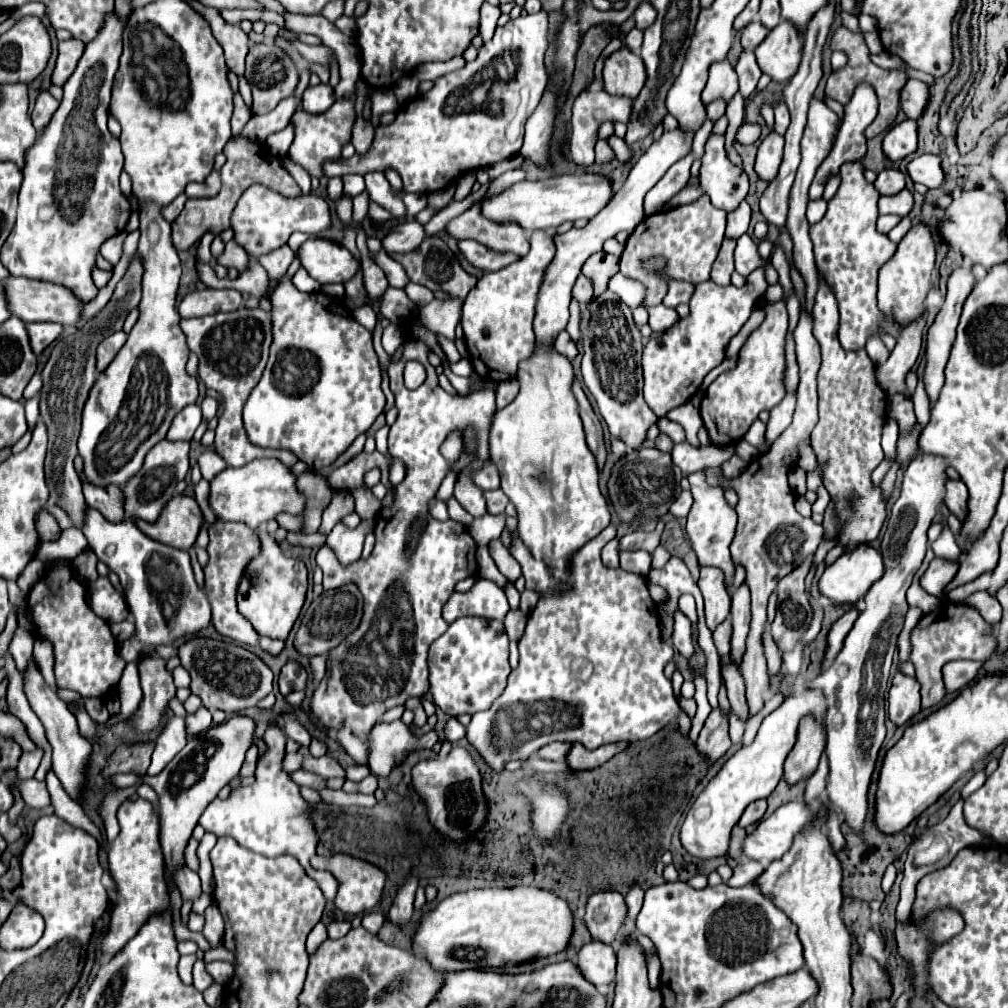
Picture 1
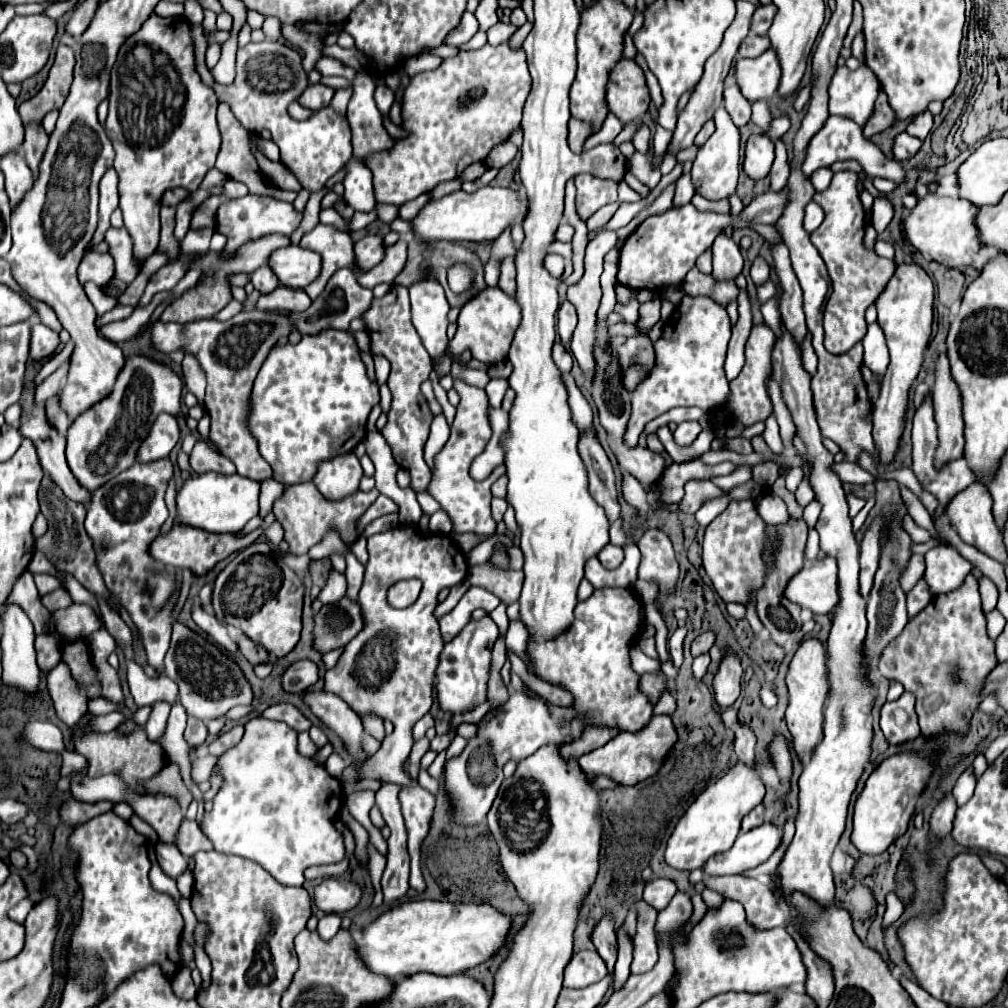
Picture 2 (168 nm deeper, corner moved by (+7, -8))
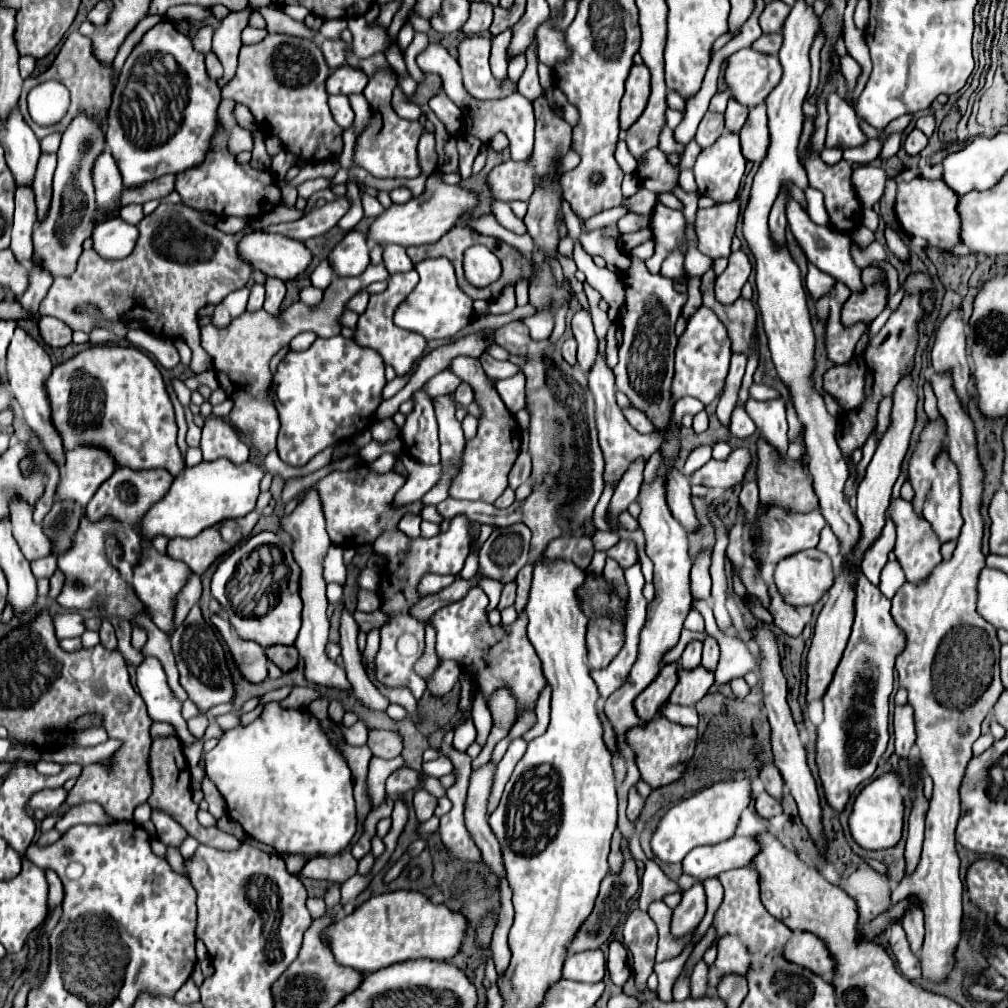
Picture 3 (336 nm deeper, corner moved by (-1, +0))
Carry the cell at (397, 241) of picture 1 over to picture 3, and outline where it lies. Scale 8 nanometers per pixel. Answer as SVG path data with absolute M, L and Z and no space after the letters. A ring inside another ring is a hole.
M350 230L344 240L330 252L330 262L338 276L358 276L370 264L370 248L366 234Z

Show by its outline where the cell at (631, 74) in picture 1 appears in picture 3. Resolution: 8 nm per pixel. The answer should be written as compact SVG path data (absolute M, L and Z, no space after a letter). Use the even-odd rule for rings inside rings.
M640 64L632 66L630 76L626 80L626 92L620 102L620 128L628 130L646 108L650 96L650 70Z

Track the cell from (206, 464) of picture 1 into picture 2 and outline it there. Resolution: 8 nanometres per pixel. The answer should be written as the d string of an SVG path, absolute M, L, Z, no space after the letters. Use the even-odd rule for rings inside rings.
M198 440L190 452L190 466L194 472L220 472L220 474L234 474L236 466L230 458L222 456L208 440Z

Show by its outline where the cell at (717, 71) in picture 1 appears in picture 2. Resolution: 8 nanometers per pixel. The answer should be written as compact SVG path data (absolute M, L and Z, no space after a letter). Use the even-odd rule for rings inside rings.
M720 106L714 114L714 122L716 122L716 132L710 136L710 140L700 148L694 164L692 164L692 180L694 180L694 188L700 196L704 196L706 200L722 200L728 198L736 192L736 184L738 184L738 172L740 172L740 132L734 126L734 122L730 122L730 116L726 114L724 106Z

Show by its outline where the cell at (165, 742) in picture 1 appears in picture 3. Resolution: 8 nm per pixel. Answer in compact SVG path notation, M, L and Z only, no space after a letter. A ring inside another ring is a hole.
M144 656L142 664L136 668L136 676L136 686L148 706L150 718L154 722L184 724L184 718L180 716L182 702L170 690L160 660L154 656Z

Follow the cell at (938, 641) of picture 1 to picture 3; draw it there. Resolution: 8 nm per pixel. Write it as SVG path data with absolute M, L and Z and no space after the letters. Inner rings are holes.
M932 374L930 386L938 398L938 410L948 426L950 458L958 462L958 470L960 470L964 526L958 536L958 546L954 550L954 556L948 562L942 560L924 584L906 582L892 598L892 618L906 636L906 646L902 654L898 654L896 658L896 670L898 670L900 686L908 690L908 702L914 706L916 734L918 734L916 746L920 750L922 764L926 772L930 774L930 778L934 780L934 794L930 800L928 816L926 816L926 838L924 838L922 860L916 872L910 878L904 876L902 882L892 890L892 904L896 906L908 894L914 894L920 900L924 916L926 916L926 938L924 938L924 946L920 954L922 972L926 980L946 980L954 966L952 954L960 940L960 920L962 920L962 882L958 876L960 858L956 854L956 838L954 838L956 824L960 818L960 786L966 774L966 766L972 758L972 744L980 736L980 724L990 712L990 708L996 704L1004 688L1000 682L1000 642L996 638L996 628L990 622L986 622L976 610L978 574L984 568L984 554L980 552L984 522L978 512L982 486L984 486L984 470L980 468L978 454L976 454L974 426L972 426L970 416L962 408L956 392L952 390L952 382L948 376Z

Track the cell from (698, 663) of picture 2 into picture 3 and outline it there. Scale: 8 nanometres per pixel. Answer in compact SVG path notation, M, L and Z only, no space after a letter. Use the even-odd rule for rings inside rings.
M702 664L694 670L682 670L678 666L678 686L670 694L670 702L674 704L696 704L714 684L714 672L702 670Z

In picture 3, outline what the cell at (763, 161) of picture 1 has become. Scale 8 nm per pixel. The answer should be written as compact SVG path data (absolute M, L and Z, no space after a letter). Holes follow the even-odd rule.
M758 104L750 108L750 116L740 130L742 154L746 160L760 164L766 158L766 150L770 148L770 136L766 126L766 104Z

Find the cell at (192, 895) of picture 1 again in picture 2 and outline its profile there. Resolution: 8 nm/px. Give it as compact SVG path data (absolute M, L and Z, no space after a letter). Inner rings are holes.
M166 842L156 844L156 860L162 866L162 870L172 878L178 878L178 874L182 874L188 866L188 860L180 854L176 844L166 844Z

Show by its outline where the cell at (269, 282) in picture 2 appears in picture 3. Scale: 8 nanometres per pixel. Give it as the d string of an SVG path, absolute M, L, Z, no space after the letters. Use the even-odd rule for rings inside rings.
M266 278L266 302L264 302L264 310L268 310L270 314L278 314L280 310L280 302L286 294L286 288L284 288L284 282L282 280L276 280L276 278Z

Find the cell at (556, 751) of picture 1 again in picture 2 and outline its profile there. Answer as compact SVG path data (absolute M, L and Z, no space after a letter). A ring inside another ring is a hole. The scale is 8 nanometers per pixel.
M586 726L584 734L580 738L576 738L574 742L570 742L568 746L562 748L562 756L570 758L570 756L582 756L586 752L592 752L600 746L604 746L610 738L618 736L618 728L608 728L608 726Z

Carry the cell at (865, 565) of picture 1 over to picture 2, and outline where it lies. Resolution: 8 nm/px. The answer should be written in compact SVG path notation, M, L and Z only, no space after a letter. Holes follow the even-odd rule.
M820 556L788 580L784 596L802 608L808 608L812 614L828 614L838 604L836 574L834 558Z

